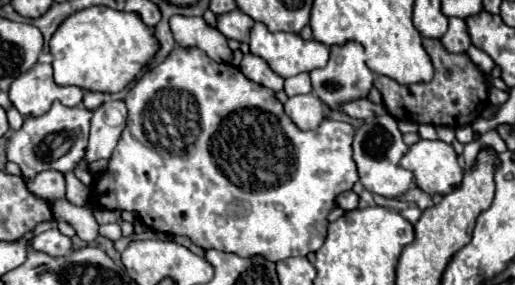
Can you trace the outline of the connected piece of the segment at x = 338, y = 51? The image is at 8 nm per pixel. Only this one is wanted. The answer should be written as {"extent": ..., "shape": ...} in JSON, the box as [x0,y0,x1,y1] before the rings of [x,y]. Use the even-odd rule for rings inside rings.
{"extent":[310,43,376,109],"shape":[[[346,43],[342,47],[330,47],[330,61],[326,67],[314,69],[310,73],[312,91],[328,109],[340,109],[344,103],[368,97],[376,75],[366,65],[364,47],[358,43]]]}

